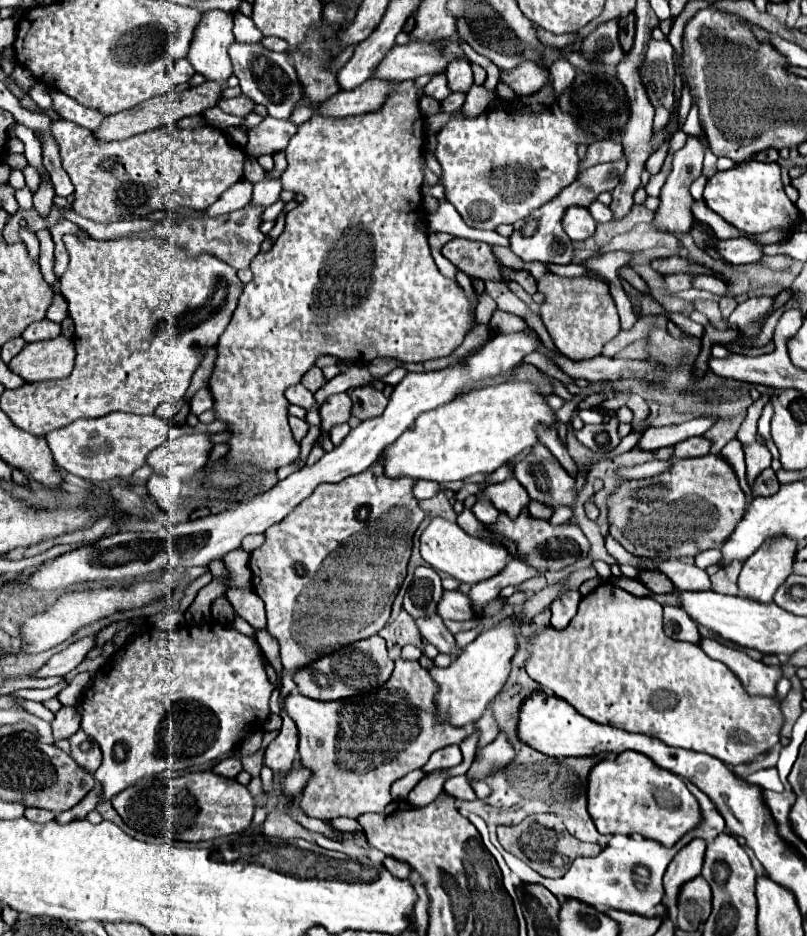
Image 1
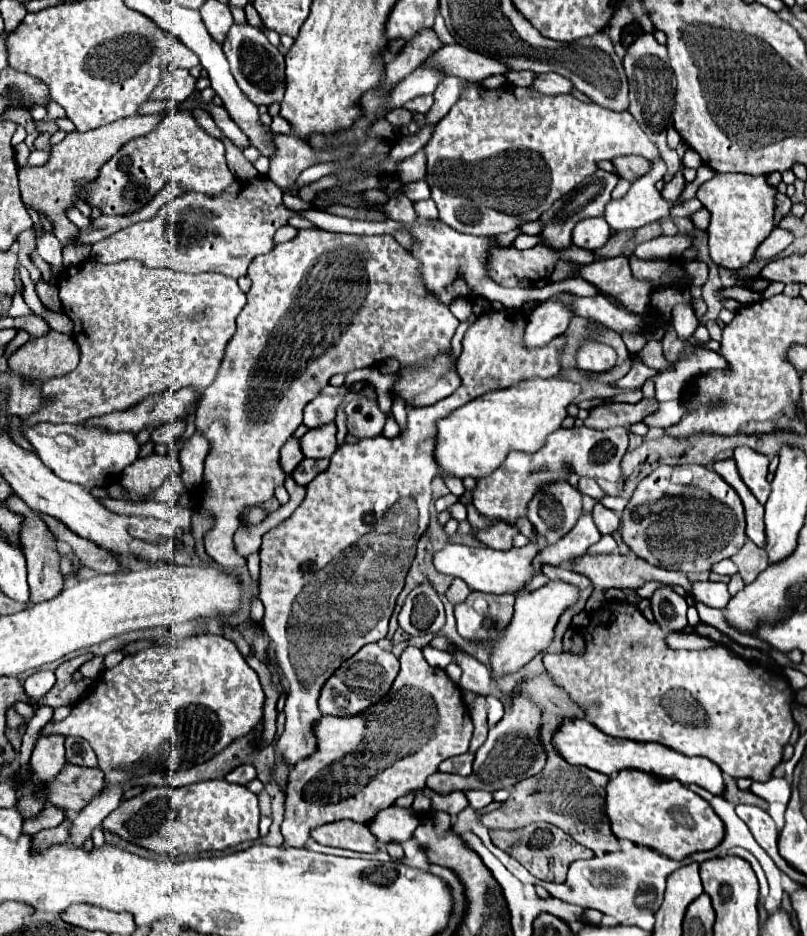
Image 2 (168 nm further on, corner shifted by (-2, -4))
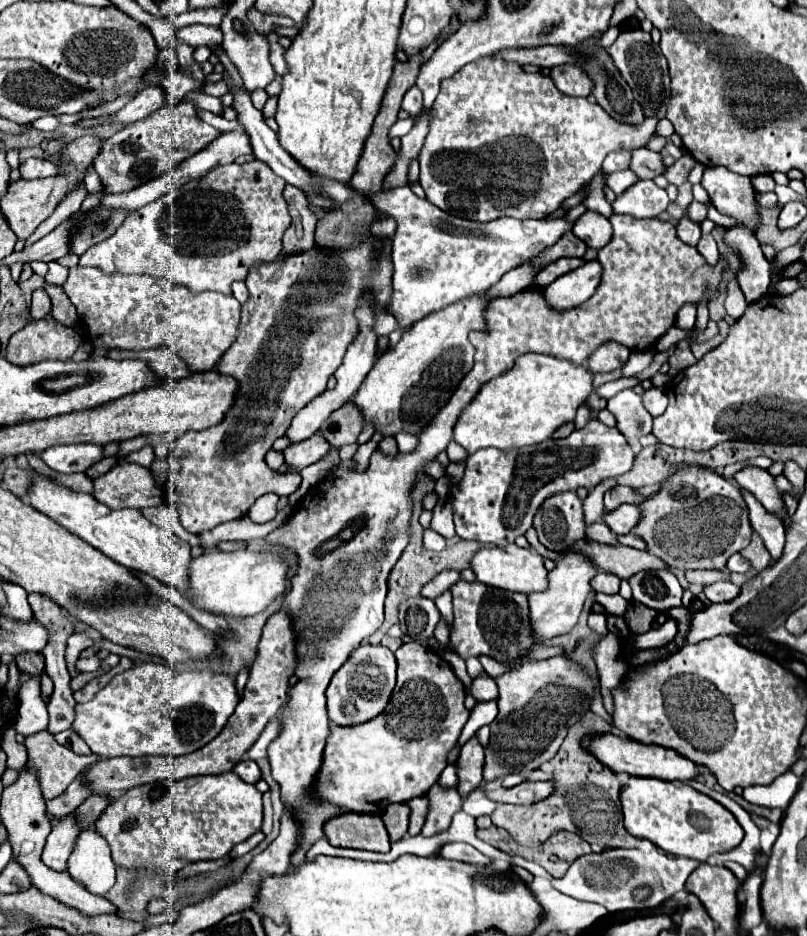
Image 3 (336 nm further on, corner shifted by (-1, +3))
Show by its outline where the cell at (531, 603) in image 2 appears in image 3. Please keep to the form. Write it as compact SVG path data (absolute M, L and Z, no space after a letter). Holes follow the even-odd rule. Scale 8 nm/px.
M571 552L569 556L561 558L557 562L557 566L549 572L549 586L547 590L543 592L533 592L529 598L529 624L531 624L531 636L537 640L537 642L545 642L545 640L551 640L555 636L561 636L565 632L569 632L579 614L581 614L581 608L583 608L583 602L585 598L589 596L591 592L591 578L597 574L599 570L581 554L577 552Z

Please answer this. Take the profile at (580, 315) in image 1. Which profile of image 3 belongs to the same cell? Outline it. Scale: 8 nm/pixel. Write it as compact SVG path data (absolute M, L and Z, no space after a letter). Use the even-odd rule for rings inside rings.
M607 342L601 344L589 358L587 358L587 366L591 372L611 372L619 366L623 366L629 358L631 350L623 348L623 344L615 344L615 342Z

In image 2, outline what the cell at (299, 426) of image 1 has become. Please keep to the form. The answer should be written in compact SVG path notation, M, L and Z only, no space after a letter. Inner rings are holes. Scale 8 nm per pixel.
M290 439L282 449L280 449L280 467L286 473L292 473L292 469L304 459L304 455L300 455L300 443L296 439Z

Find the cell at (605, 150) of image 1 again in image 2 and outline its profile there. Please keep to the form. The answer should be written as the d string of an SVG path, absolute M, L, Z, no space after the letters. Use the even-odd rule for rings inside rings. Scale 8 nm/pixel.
M626 155L620 159L614 159L614 165L618 169L618 175L626 181L636 181L642 175L646 175L652 169L652 163L644 157L636 157L636 155Z

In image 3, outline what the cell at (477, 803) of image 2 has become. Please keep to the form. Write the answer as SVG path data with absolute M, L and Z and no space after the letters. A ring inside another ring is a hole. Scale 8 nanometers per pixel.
M521 782L513 788L495 788L495 790L483 788L483 792L493 802L533 804L547 798L553 792L553 784L551 782Z

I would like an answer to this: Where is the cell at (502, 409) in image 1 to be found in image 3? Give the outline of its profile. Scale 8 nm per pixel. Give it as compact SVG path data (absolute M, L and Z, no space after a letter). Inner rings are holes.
M523 354L509 372L489 380L469 402L469 406L465 406L465 410L461 412L453 426L453 440L461 444L467 450L467 454L489 446L507 452L511 448L541 444L547 438L551 438L551 434L561 424L575 420L577 406L581 406L591 392L593 392L593 374L585 366L577 366L573 362L557 360L545 354Z

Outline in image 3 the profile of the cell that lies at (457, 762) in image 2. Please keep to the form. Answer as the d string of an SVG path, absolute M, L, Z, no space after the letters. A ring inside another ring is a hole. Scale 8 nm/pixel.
M473 736L463 744L457 760L457 776L459 776L457 792L461 794L461 798L467 798L473 790L477 790L483 784L481 770L483 770L483 746Z

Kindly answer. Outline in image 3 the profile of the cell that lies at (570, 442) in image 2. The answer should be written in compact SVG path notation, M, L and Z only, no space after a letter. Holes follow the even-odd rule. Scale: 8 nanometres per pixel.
M589 420L583 428L573 430L567 438L559 440L545 440L543 444L513 448L511 452L499 452L497 448L479 450L467 458L465 476L459 482L459 486L451 488L457 536L461 536L463 540L477 540L483 544L511 544L517 536L525 534L531 528L533 516L545 498L561 490L577 490L579 486L593 490L599 482L629 472L633 466L633 456L635 454L629 448L625 436L617 428L609 428L599 420Z

